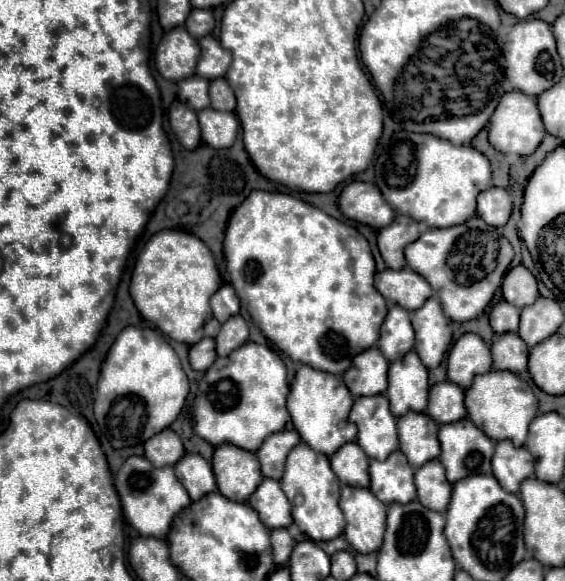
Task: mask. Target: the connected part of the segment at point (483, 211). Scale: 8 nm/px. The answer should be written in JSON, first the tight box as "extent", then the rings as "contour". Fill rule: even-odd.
{"extent":[477,187,511,227],"contour":[[[491,187],[477,197],[477,215],[491,227],[503,227],[509,221],[511,207],[511,195],[499,187]]]}

